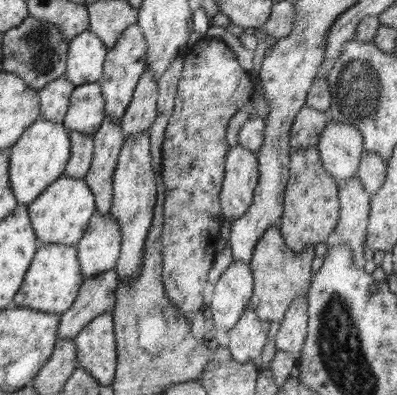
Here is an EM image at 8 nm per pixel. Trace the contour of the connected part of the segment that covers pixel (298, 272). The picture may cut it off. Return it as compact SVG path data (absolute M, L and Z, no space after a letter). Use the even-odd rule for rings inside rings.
M271 227L263 233L259 243L252 253L250 268L254 279L254 290L248 308L265 322L278 321L281 323L287 309L299 297L306 297L311 285L311 265L315 256L314 247L305 251L292 251L283 240L279 227Z

